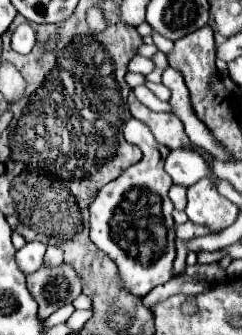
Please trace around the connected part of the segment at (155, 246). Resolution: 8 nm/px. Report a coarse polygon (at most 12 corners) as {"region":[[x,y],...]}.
{"region":[[133,117],[143,159],[97,193],[89,235],[145,297],[173,277],[170,150]]}

